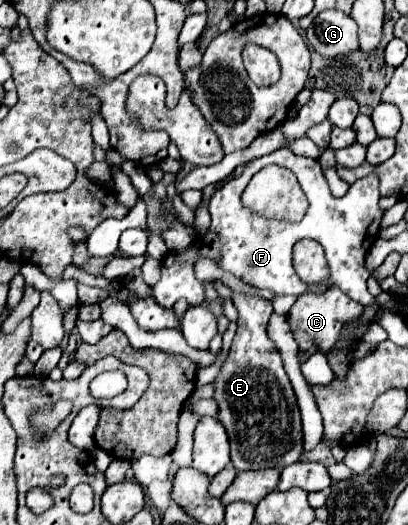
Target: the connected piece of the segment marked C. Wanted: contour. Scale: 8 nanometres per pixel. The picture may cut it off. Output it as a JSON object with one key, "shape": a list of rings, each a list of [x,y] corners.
{"shape":[[[327,286],[323,292],[301,294],[293,304],[293,310],[289,312],[291,332],[295,334],[299,350],[303,352],[301,360],[307,360],[315,352],[327,354],[335,346],[345,320],[355,320],[361,312],[363,312],[363,306],[357,302],[351,302],[351,298],[347,298],[337,286]]]}

